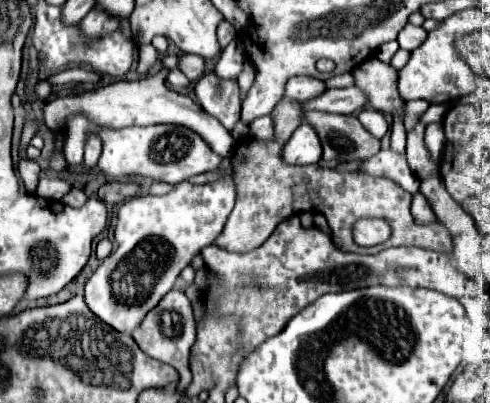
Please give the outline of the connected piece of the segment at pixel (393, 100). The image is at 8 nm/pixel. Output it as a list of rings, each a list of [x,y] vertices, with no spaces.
[[[370,58],[360,64],[352,74],[356,78],[356,86],[360,86],[368,94],[368,106],[382,114],[404,118],[406,102],[398,94],[396,68],[380,62],[378,58]]]

